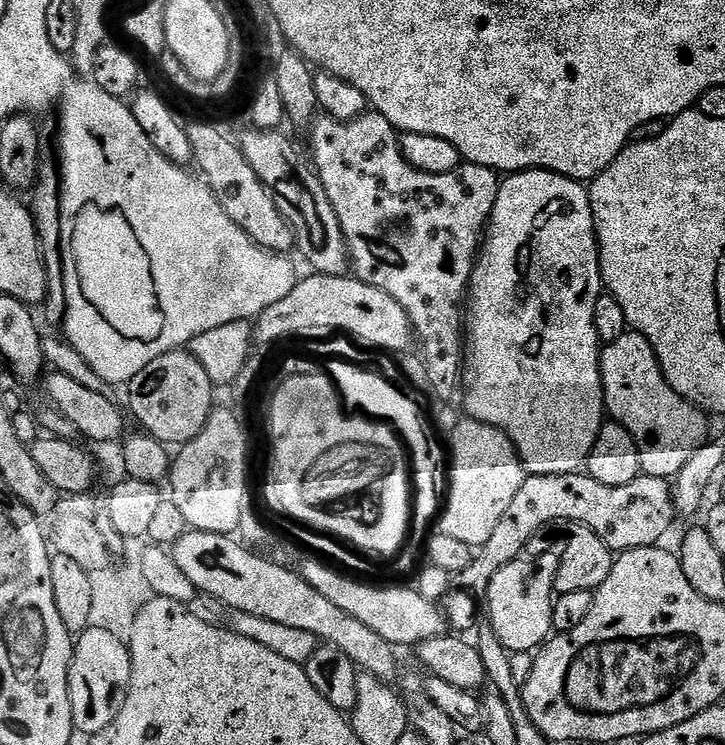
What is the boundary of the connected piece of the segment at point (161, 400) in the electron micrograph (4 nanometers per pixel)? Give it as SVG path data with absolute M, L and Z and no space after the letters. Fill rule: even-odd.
M177 350L154 358L142 374L135 376L126 385L128 408L141 424L143 431L165 446L183 446L195 438L207 424L208 416L214 409L210 374L202 370L202 362L191 351Z

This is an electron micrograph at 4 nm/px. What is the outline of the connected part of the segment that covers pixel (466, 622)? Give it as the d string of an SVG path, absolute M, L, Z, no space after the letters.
M583 471L570 474L525 475L522 490L518 490L518 494L514 494L514 502L510 502L506 514L502 514L502 522L498 522L494 534L490 534L490 542L486 542L483 549L473 555L469 566L453 579L450 590L442 601L444 619L448 621L449 629L456 634L468 634L472 624L473 628L479 625L482 620L482 609L488 598L490 582L494 582L494 574L498 574L498 570L502 570L502 566L521 559L525 555L530 538L534 538L534 534L538 534L553 524L586 526L590 530L594 530L594 534L598 534L598 538L602 538L602 542L606 542L606 546L611 548L613 553L619 554L639 548L657 547L663 541L660 539L671 530L672 523L676 519L678 519L678 513L673 489L670 487L669 481L662 478L642 474L638 478L634 478L634 482L626 482L626 486L602 486L602 482L598 482L593 476L587 475Z

